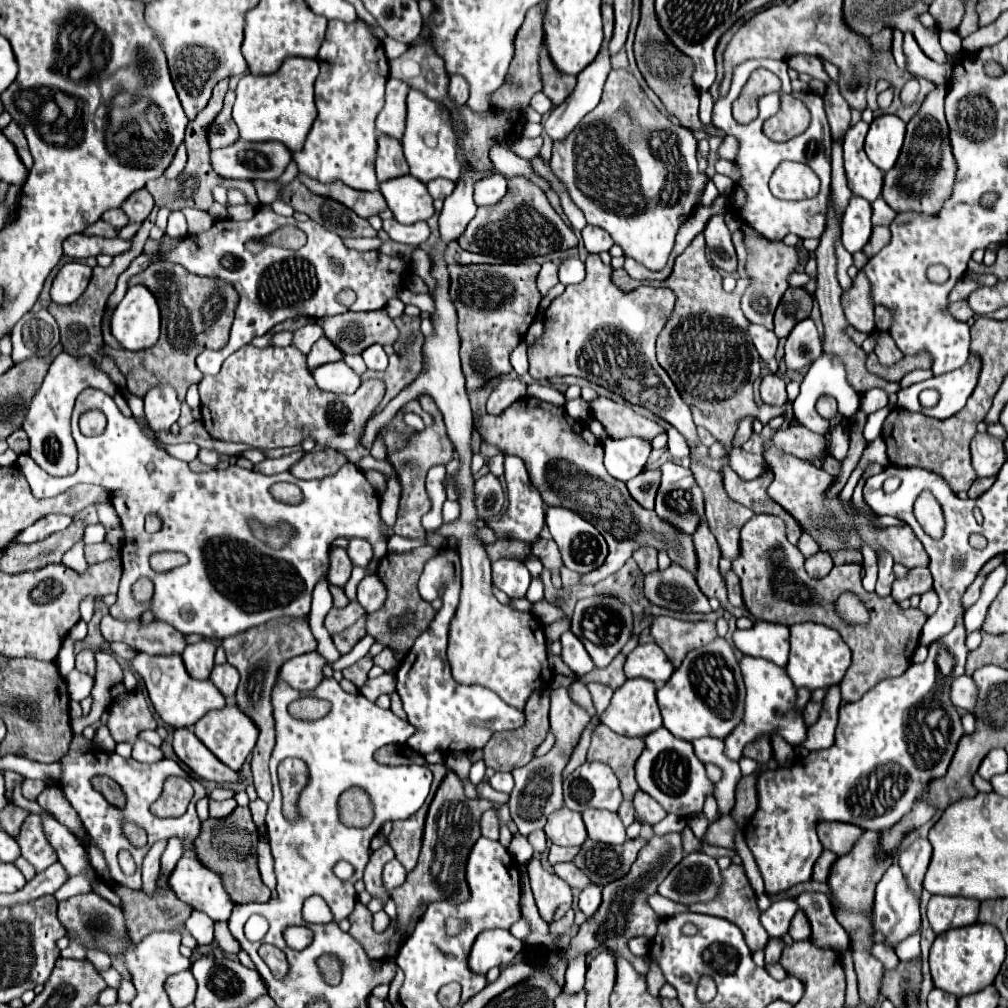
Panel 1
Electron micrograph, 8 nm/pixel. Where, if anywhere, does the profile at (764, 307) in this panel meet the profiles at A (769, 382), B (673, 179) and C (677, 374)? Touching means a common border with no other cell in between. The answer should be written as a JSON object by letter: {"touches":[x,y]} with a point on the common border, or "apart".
{"A":"apart","B":"apart","C":{"touches":[744,315]}}

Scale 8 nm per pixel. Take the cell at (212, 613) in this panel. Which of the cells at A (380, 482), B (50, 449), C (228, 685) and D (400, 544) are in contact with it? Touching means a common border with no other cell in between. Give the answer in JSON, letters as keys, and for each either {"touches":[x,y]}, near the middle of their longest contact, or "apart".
{"A":{"touches":[370,483]},"B":{"touches":[59,475]},"C":"apart","D":{"touches":[387,545]}}

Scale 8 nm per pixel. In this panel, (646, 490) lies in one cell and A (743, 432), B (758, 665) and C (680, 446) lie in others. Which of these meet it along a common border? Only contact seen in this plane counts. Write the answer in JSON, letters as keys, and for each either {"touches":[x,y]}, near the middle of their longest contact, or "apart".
{"A":"apart","B":"apart","C":"apart"}

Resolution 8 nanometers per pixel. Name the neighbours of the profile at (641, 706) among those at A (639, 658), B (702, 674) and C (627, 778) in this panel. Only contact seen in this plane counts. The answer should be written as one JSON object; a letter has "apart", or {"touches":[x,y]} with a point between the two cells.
{"A":{"touches":[645,679]},"B":{"touches":[658,707]},"C":{"touches":[618,733]}}

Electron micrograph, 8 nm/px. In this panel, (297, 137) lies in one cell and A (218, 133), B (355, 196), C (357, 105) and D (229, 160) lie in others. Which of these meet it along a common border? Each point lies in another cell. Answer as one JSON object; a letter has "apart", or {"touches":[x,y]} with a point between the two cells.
{"A":{"touches":[232,115]},"B":"apart","C":{"touches":[315,107]},"D":{"touches":[268,141]}}

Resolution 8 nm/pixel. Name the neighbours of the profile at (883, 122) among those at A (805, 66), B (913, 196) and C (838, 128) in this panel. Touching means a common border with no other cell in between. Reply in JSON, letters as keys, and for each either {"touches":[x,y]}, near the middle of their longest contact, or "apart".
{"A":"apart","B":{"touches":[900,149]},"C":"apart"}

